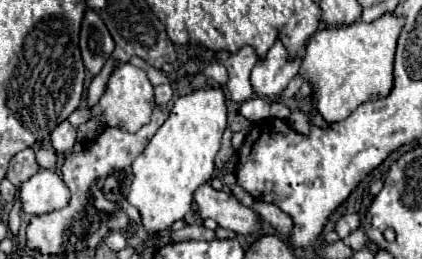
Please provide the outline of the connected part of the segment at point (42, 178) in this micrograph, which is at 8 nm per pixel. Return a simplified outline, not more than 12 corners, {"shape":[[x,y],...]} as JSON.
{"shape":[[53,170],[19,186],[25,214],[49,214],[69,204],[69,188]]}

